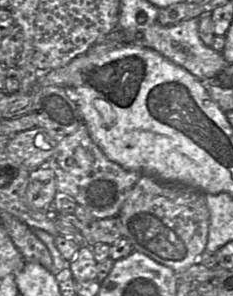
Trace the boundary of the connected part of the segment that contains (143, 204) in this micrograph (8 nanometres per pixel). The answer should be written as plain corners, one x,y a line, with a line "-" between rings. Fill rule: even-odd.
142,175
124,201
118,216
90,223
79,221
73,214
56,214
52,218
54,222
76,228
90,247
101,243
112,245
121,238
126,239
133,251
147,255
174,272
183,271
197,263
198,257
205,251
210,218
205,195
183,184
162,182

